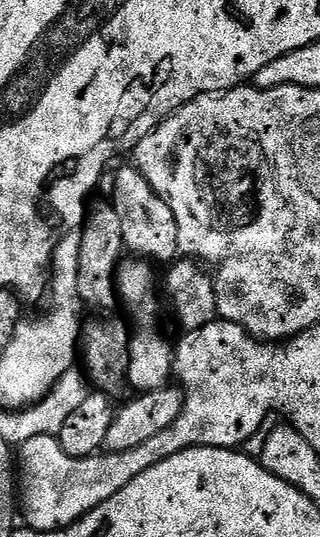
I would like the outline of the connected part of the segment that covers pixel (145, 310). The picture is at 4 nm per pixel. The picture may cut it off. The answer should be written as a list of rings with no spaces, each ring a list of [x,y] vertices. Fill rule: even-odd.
[[[143,258],[121,259],[116,269],[116,295],[128,303],[132,311],[134,331],[128,345],[127,387],[133,393],[153,392],[169,387],[174,376],[174,348],[162,333],[156,332],[156,319],[160,316],[160,300],[156,297],[156,272],[151,263]],[[132,259],[132,260],[128,260]],[[136,323],[136,328],[135,324]]]

